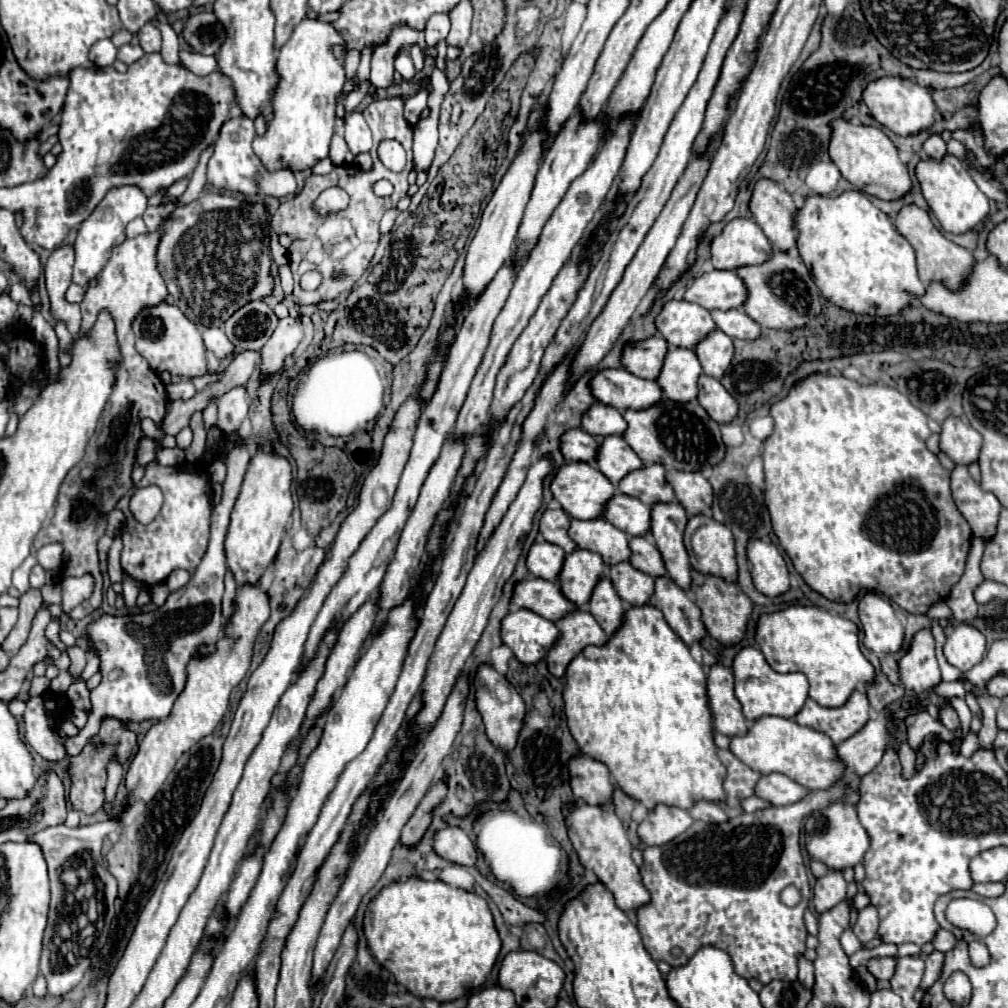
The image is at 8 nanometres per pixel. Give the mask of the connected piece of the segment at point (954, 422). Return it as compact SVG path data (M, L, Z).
M948 416L942 422L940 432L940 450L946 452L956 464L970 464L978 460L982 446L982 436L958 416Z

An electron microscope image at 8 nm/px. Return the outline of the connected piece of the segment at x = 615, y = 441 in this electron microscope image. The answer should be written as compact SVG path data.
M606 436L596 450L596 468L616 486L628 472L642 466L642 460L622 436Z

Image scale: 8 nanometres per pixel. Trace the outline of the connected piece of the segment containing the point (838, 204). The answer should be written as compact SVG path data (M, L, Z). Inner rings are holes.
M846 190L838 196L806 196L804 206L796 210L794 228L798 232L798 252L804 264L810 268L816 286L820 288L826 300L834 302L840 308L858 314L888 316L900 312L904 306L914 302L916 296L924 292L924 284L918 280L916 272L914 248L908 244L904 236L896 232L890 218L858 190Z

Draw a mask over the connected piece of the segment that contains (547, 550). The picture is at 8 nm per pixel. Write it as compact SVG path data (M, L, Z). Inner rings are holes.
M534 542L528 550L526 566L530 574L556 582L562 568L562 560L564 560L564 550L560 546L550 542Z

